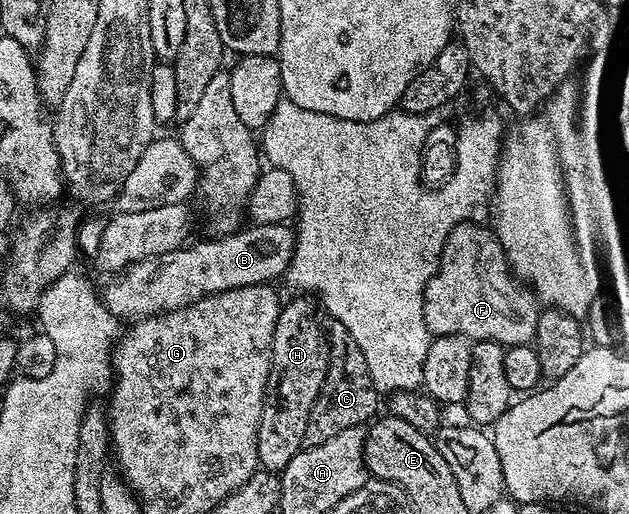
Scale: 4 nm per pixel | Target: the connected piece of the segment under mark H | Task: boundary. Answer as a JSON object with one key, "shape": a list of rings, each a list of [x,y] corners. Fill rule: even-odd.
{"shape":[[[305,294],[291,302],[286,301],[276,322],[275,340],[272,342],[272,368],[268,376],[268,388],[265,391],[264,410],[261,413],[259,436],[257,437],[257,459],[262,469],[280,473],[304,447],[307,422],[311,408],[326,382],[329,371],[329,338],[317,320],[319,308],[316,301]]]}

